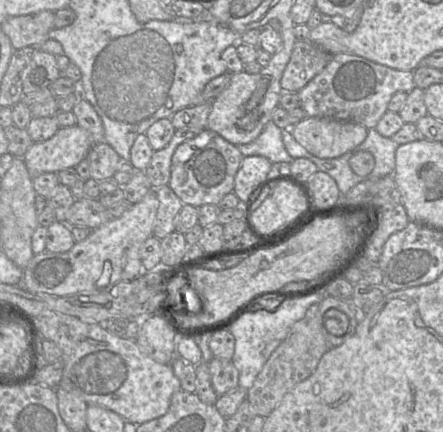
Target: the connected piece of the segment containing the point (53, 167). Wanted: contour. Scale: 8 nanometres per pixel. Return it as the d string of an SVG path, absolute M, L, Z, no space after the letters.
M79 125L60 127L48 140L33 143L22 159L32 178L43 173L58 173L64 169L75 168L86 159L93 144L90 133Z

